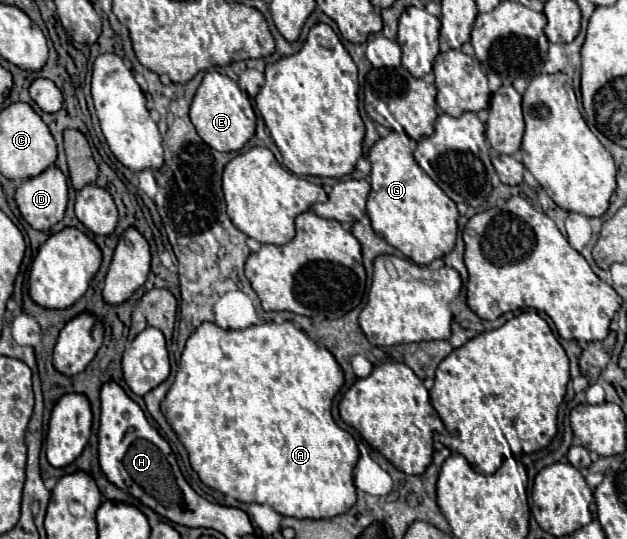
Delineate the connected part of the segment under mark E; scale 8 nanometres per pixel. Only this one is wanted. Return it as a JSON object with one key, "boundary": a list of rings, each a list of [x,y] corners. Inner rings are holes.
{"boundary":[[[208,71],[196,89],[196,95],[190,105],[190,119],[198,131],[198,135],[216,151],[240,151],[254,135],[256,115],[252,103],[244,91],[232,81],[228,75],[218,71]]]}

